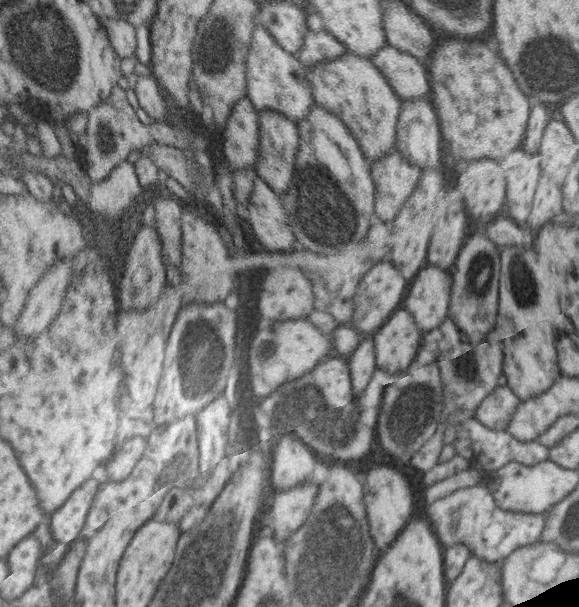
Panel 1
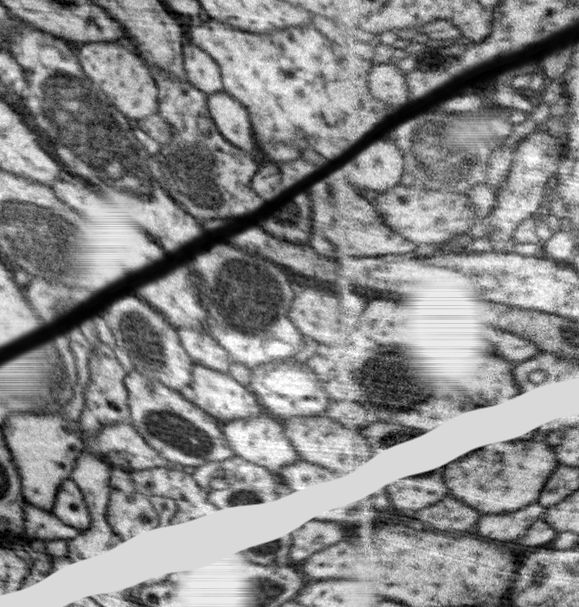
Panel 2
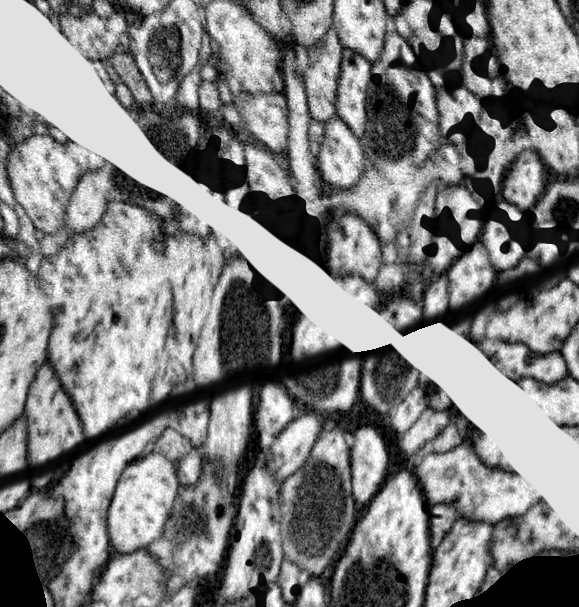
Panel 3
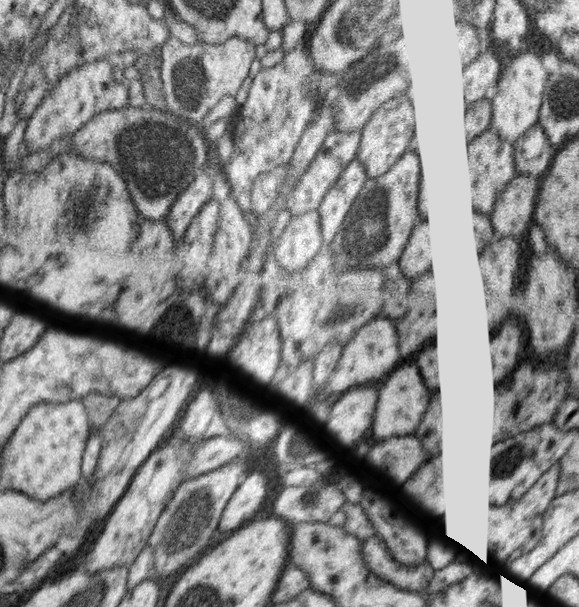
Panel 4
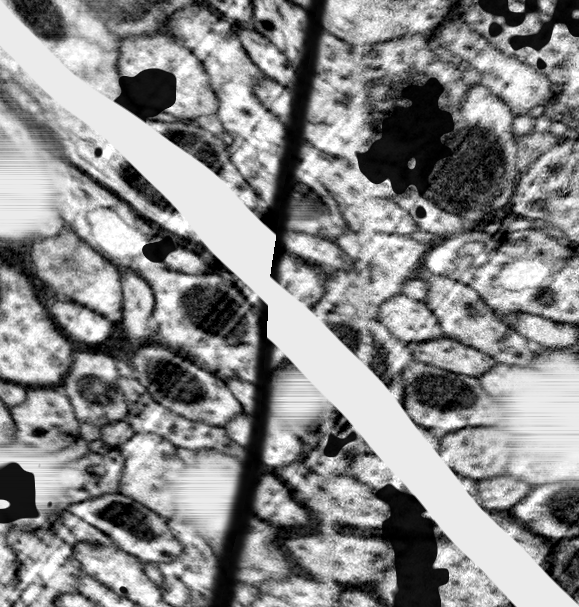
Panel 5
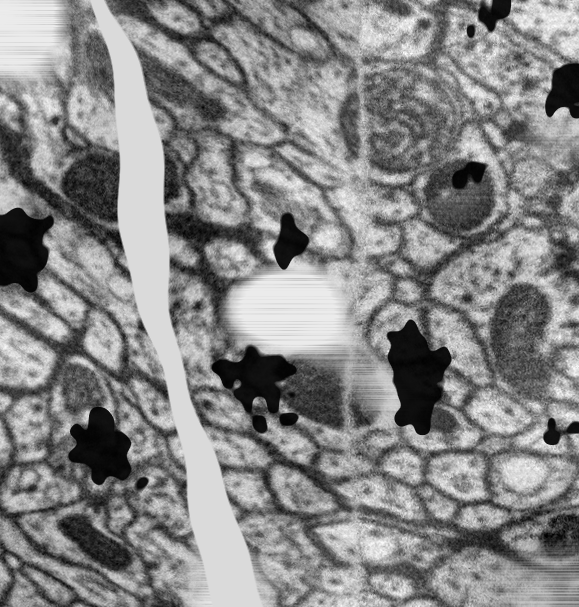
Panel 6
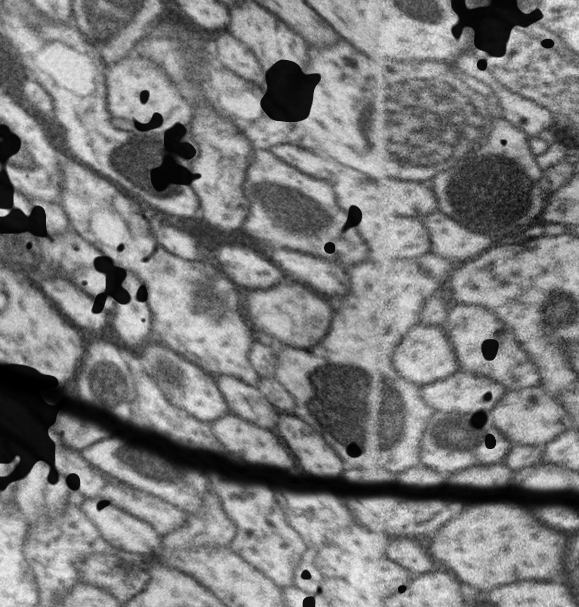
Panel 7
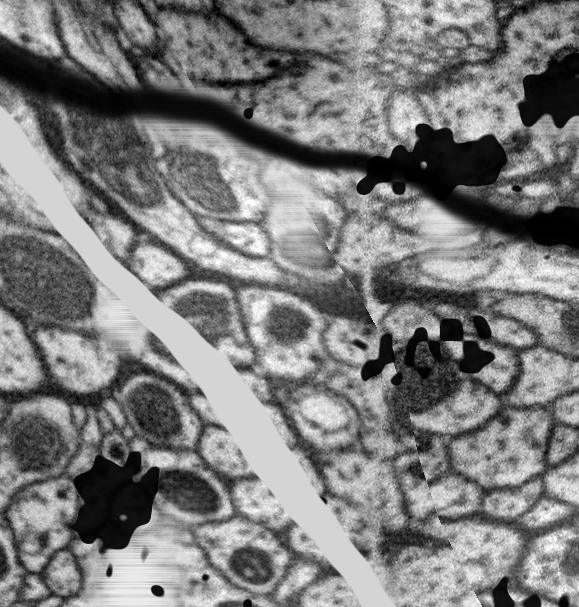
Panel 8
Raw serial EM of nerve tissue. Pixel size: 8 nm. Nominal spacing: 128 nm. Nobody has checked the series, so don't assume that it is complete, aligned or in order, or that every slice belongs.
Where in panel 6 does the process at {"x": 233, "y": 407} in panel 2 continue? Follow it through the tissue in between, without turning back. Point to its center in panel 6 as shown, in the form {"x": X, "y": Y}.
{"x": 235, "y": 451}

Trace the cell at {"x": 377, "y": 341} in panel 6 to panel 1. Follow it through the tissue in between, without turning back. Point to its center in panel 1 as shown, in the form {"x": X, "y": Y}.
{"x": 271, "y": 227}

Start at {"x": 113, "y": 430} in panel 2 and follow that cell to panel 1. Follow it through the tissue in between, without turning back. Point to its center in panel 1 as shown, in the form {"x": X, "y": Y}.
{"x": 496, "y": 410}

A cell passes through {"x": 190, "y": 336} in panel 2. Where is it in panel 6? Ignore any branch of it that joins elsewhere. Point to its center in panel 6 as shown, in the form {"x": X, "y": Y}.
{"x": 218, "y": 409}

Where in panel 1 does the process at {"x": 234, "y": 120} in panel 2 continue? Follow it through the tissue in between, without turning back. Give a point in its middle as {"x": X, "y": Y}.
{"x": 119, "y": 467}

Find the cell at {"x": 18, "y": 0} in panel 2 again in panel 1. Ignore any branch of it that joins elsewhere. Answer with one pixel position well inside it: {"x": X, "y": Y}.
{"x": 165, "y": 474}

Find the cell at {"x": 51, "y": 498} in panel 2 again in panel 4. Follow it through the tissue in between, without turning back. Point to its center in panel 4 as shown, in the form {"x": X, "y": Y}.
{"x": 378, "y": 557}

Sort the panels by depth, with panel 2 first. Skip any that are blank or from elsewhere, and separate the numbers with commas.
2, 8, 1, 3, 4, 5, 7, 6

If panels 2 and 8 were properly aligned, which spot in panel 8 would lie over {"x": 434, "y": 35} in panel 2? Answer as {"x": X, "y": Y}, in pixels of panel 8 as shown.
{"x": 445, "y": 49}

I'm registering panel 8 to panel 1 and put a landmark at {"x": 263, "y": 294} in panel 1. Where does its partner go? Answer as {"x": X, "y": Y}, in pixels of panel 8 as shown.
{"x": 346, "y": 322}

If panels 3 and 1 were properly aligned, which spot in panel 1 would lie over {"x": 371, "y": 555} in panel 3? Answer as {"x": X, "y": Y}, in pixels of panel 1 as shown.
{"x": 394, "y": 589}

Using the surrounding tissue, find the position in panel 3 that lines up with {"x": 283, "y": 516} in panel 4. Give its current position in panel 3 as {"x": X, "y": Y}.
{"x": 410, "y": 457}

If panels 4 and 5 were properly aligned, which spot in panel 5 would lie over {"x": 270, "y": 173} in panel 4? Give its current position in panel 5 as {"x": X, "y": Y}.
{"x": 468, "y": 281}

